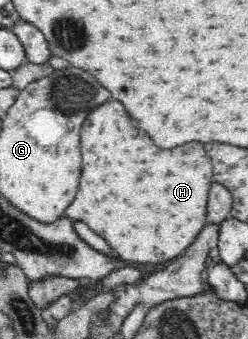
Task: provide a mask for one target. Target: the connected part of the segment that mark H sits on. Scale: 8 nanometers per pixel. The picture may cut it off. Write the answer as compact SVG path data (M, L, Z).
M112 100L90 112L82 126L82 178L74 202L66 208L66 216L90 224L123 261L166 262L180 256L206 226L206 202L212 180L212 164L202 144L192 142L174 150L162 150L130 120L126 108Z

